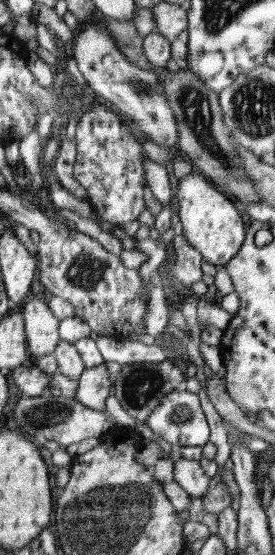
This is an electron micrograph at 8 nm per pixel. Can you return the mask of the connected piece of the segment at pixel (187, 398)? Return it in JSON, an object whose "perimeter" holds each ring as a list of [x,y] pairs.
{"perimeter":[[[187,390],[166,394],[148,413],[145,423],[166,442],[178,447],[204,446],[210,438],[198,394]]]}

